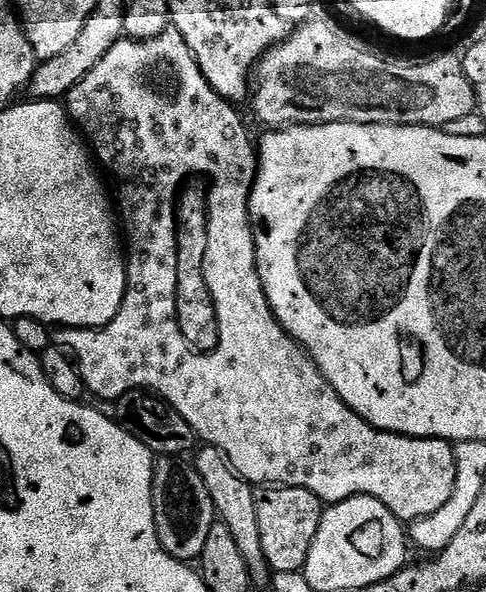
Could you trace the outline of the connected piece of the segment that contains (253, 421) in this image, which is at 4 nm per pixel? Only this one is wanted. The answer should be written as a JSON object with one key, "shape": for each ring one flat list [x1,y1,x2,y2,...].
{"shape":[[174,29,163,31,158,37,153,39,141,39,139,41,123,38,117,41,110,49,110,53,106,53,106,57,102,57,102,61,98,61,98,65,94,65,94,69,90,69,90,73,86,73,86,77,82,77,82,81,78,81,78,85,74,85,74,89,70,89,70,93,66,97,66,110,69,119,82,132,83,138,86,140,91,154,98,160,99,166,105,172,116,175,116,187,120,190,120,203,118,199,118,215,122,220,122,231,128,234,128,243,126,239,126,262,128,264,128,284,126,285,126,293,122,301,122,309,118,309,118,313,114,317,114,321,110,321,104,327,62,327,55,332,54,343,57,347,63,347,69,355,72,356,76,367,82,373,82,381,84,382,87,394,97,395,100,399,109,399,115,401,121,399,128,391,138,391,141,389,151,389,155,394,159,395,173,407,178,409,178,413,182,413,182,417,186,417,186,421,190,425,190,429,194,429,197,440,203,441,207,446,217,447,222,449,222,453,226,453,228,464,236,470,244,479,253,485,279,485,281,487,301,487,302,489,310,489,310,493,314,493,322,500,325,505,341,503,347,499,353,499,355,495,368,495,372,499,379,499,381,503,386,505,386,509,390,509,390,513,396,519,401,521,415,521,430,517,430,513,438,513,438,509,442,509,442,505,446,505,446,501,450,501,450,497,454,493,454,481,456,480,456,453,453,444,446,439,412,439,408,435,395,435,389,431,380,431,374,425,370,425,362,417,358,417,358,413,354,413,354,409,350,409,346,405,346,401,342,401,342,397,338,397,338,393,334,393,334,389,322,377,322,373,318,369,318,365,314,360,305,353,304,348,300,346,296,340,289,337,283,325,276,320,276,315,272,312,270,301,266,297,266,289,262,285,262,277,260,270,256,264,256,246,254,245,254,233,252,232,252,223,248,219,248,202,252,196,252,187,256,183,256,168,258,166,258,151,254,146,254,139,248,136,248,131,244,128,244,123,240,120,240,115,235,106,224,99,214,89,210,89,210,81,206,81,206,77,202,77,202,69,198,65,198,61,194,57,194,53,190,49,190,45,186,45,186,41,182,37,182,33,178,33]]}

